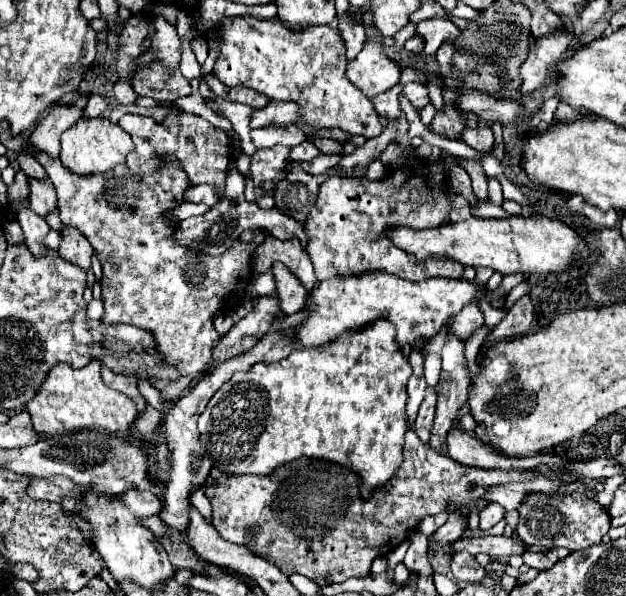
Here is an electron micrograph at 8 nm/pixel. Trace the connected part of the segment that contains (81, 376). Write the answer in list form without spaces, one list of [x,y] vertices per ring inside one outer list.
[[[91,360],[85,368],[71,368],[69,364],[57,364],[45,384],[39,388],[37,396],[27,404],[27,410],[33,420],[33,428],[45,436],[55,434],[71,434],[81,430],[105,430],[113,434],[129,436],[135,418],[137,408],[135,404],[123,394],[113,388],[107,388],[101,380],[101,362]]]

